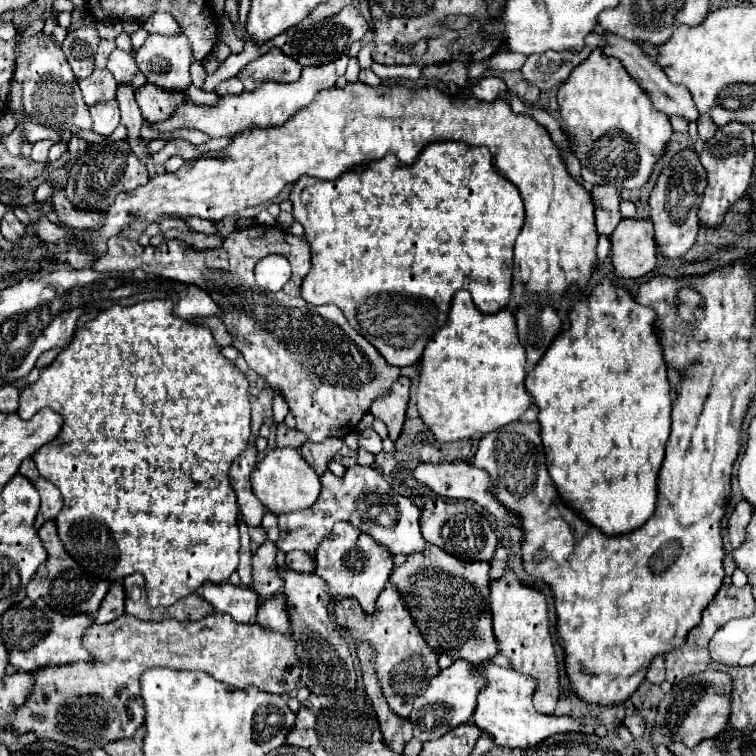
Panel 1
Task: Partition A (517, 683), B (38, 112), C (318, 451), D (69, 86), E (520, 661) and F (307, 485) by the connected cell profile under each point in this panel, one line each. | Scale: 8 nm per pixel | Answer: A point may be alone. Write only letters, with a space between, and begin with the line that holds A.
A
B D
C
E
F

